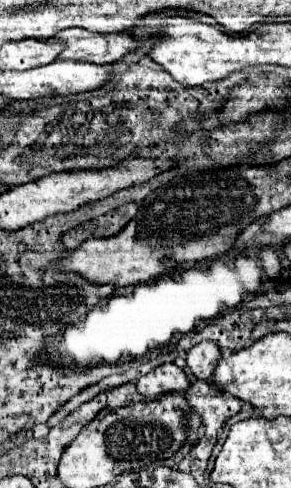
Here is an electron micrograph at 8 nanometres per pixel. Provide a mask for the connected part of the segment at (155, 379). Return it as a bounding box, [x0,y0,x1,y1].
[137,364,187,398]

